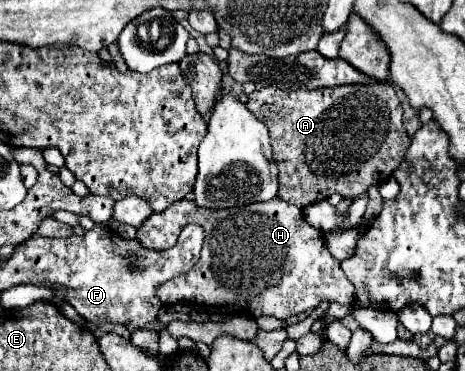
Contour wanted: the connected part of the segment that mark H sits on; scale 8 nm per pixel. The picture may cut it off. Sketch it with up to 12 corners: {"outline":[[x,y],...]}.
{"outline":[[179,200],[137,238],[205,230],[163,304],[289,318],[353,304],[353,284],[301,208]]}

